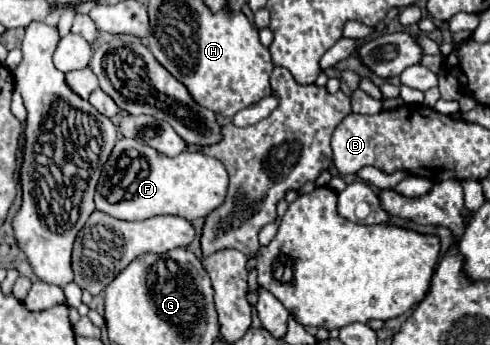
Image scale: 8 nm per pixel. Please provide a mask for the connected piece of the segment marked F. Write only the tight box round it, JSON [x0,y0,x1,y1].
[95,138,227,222]

